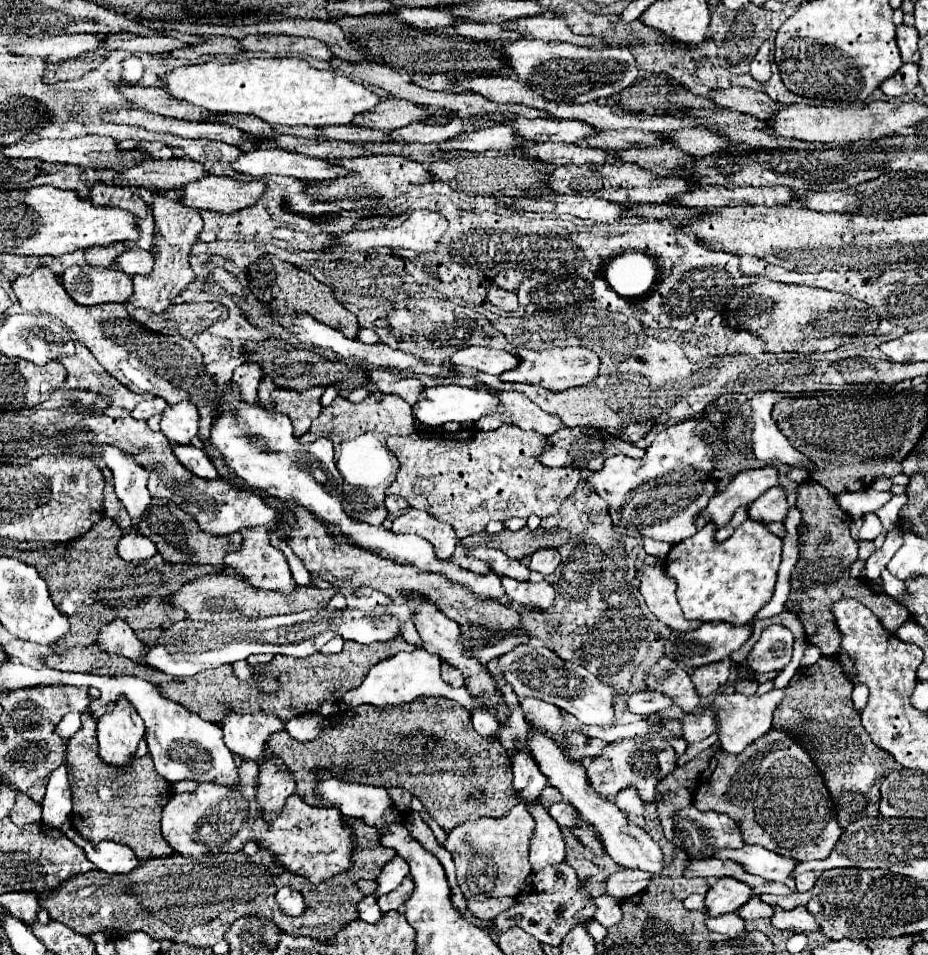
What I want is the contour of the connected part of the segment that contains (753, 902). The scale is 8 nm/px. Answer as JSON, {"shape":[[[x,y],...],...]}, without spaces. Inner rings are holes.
{"shape":[[[752,895],[752,899],[746,905],[742,905],[742,909],[738,913],[742,919],[760,919],[760,917],[772,917],[774,915],[772,909],[774,907],[764,903],[760,899],[760,895]]]}

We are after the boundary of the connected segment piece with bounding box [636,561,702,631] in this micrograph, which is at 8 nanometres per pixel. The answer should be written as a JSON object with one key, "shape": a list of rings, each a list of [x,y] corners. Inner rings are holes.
{"shape":[[[664,561],[658,567],[648,567],[646,563],[636,563],[640,593],[646,599],[648,609],[656,619],[666,623],[674,631],[694,631],[702,625],[702,621],[690,621],[682,615],[682,609],[676,601],[676,583],[664,571]]]}

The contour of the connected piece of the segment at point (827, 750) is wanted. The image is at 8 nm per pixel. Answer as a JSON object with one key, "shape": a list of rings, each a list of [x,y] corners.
{"shape":[[[820,657],[812,667],[800,667],[790,679],[784,701],[774,711],[774,727],[788,729],[816,759],[826,787],[838,811],[838,823],[844,829],[854,819],[878,817],[878,795],[886,775],[902,767],[866,735],[860,713],[852,703],[852,683],[842,675],[838,661]]]}

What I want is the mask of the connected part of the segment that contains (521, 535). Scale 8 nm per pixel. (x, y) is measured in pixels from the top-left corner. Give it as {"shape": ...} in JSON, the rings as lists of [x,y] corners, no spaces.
{"shape":[[[522,527],[518,531],[510,531],[510,529],[502,529],[500,533],[478,533],[472,537],[462,539],[464,547],[494,547],[504,551],[508,557],[512,559],[524,559],[530,557],[534,551],[544,549],[544,547],[560,547],[570,539],[570,535],[566,535],[566,531],[546,531],[542,527],[538,529],[530,529],[530,527]]]}

